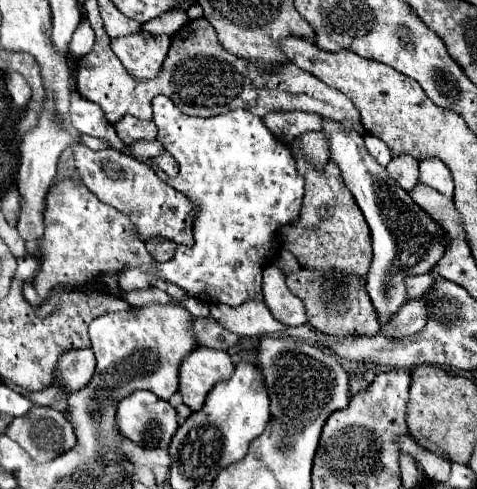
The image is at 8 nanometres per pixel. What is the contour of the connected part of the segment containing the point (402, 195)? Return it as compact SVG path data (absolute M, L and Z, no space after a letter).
M327 117L323 119L321 133L327 135L331 161L339 167L347 189L353 193L369 223L373 239L373 263L367 277L367 293L379 313L381 323L387 323L389 317L405 305L403 279L409 275L429 273L433 265L443 257L443 231L423 209L417 207L409 193L403 191L393 181L393 177L389 177L387 169L369 155L359 133L347 133L341 123Z

